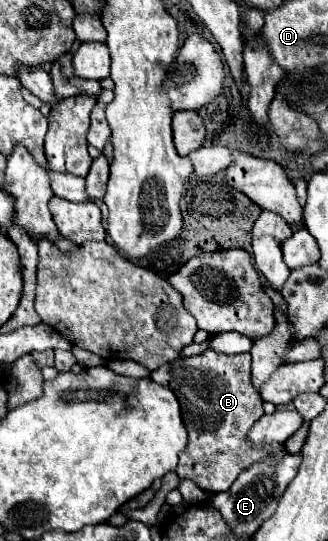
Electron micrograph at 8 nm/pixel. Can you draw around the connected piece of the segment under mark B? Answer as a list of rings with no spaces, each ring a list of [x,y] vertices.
[[[212,349],[190,359],[176,359],[162,365],[150,375],[156,383],[170,387],[182,407],[182,421],[188,431],[188,445],[180,453],[176,473],[180,479],[192,479],[208,493],[230,489],[236,477],[258,461],[282,461],[282,443],[262,443],[256,447],[248,441],[250,427],[264,415],[262,397],[252,385],[250,353],[222,355]]]

